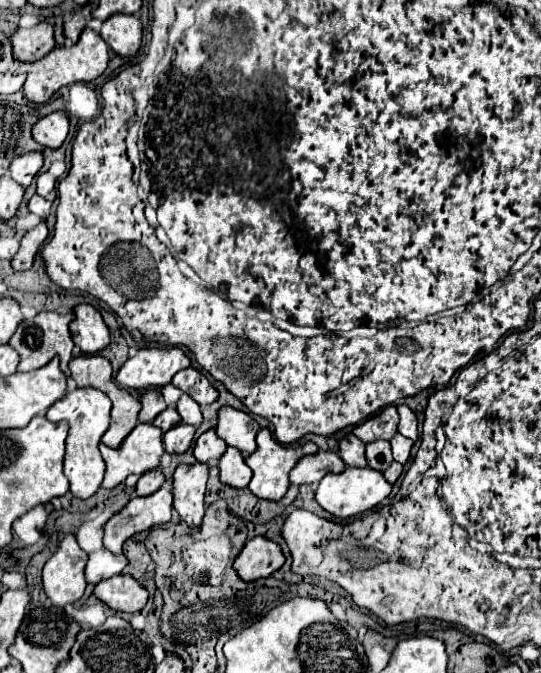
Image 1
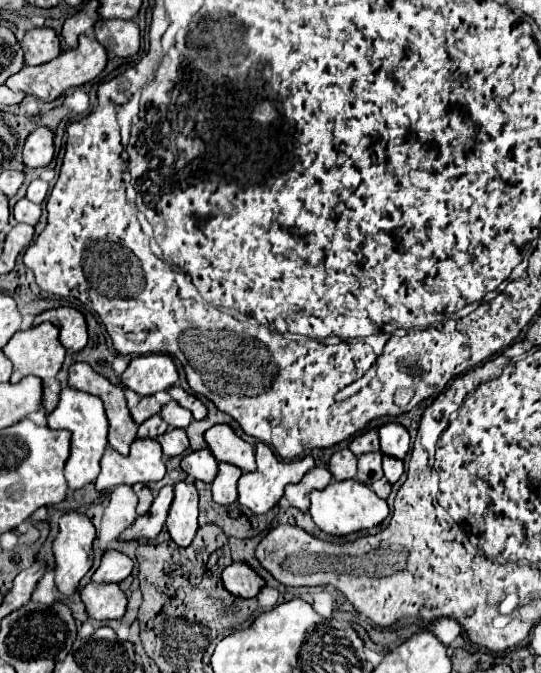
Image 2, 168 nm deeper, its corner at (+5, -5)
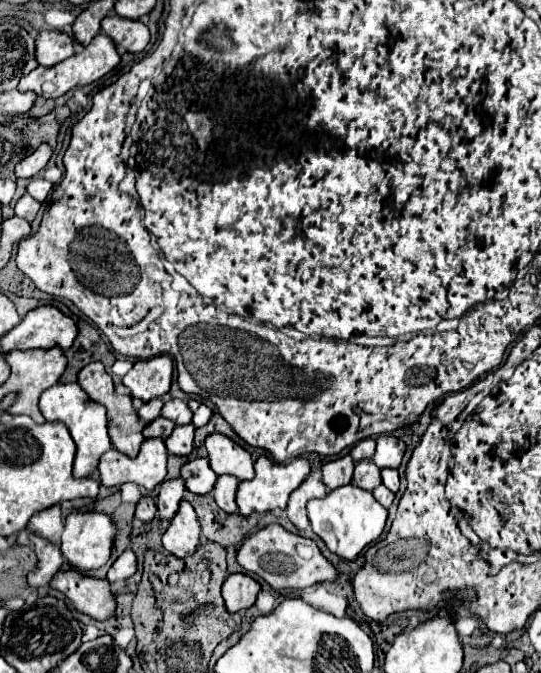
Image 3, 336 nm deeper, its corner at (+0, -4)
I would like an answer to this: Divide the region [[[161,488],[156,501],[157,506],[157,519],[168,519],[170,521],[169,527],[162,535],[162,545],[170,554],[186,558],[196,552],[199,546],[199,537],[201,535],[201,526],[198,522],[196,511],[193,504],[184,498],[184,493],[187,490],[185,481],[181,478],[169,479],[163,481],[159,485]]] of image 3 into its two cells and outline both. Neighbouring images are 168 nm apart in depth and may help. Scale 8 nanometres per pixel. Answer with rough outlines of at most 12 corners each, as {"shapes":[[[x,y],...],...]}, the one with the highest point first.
{"shapes":[[[181,478],[159,485],[157,519],[172,520],[187,490]],[[183,498],[162,535],[165,549],[180,558],[196,552],[201,526]]]}

